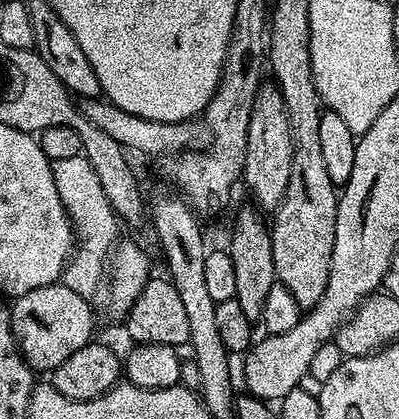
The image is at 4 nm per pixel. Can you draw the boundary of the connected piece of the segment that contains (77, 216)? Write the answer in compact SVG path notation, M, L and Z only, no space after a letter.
M77 154L68 160L53 163L53 168L56 192L60 192L60 200L74 227L77 253L109 255L119 237L120 222L108 204L108 196L104 196L104 188L100 188L100 180L96 180L92 164L82 154Z

